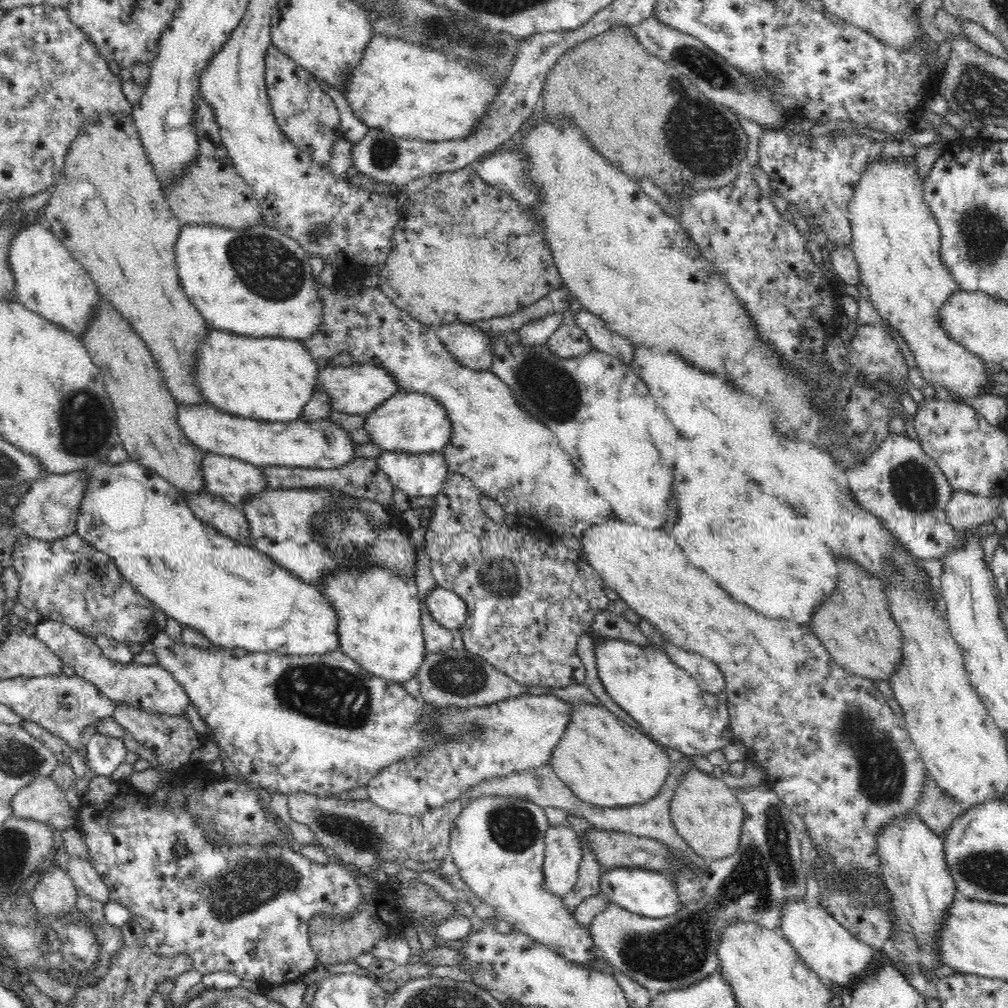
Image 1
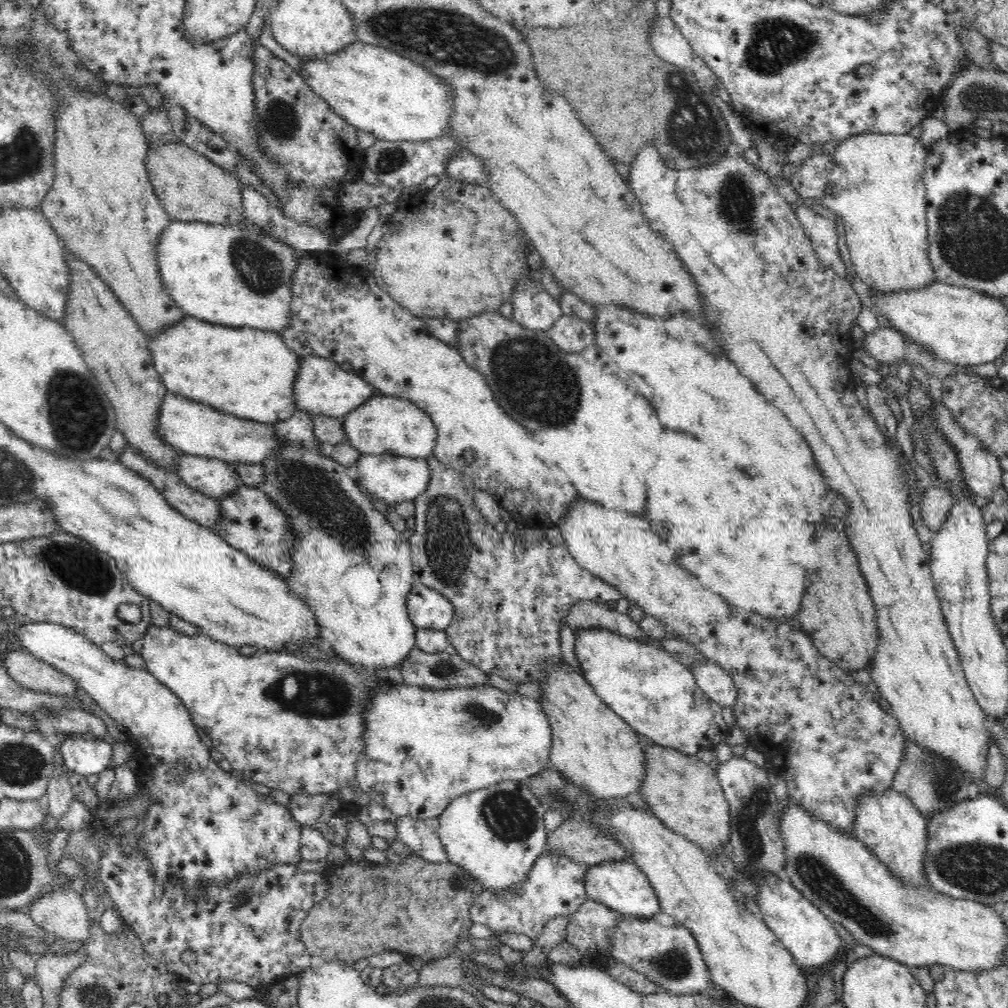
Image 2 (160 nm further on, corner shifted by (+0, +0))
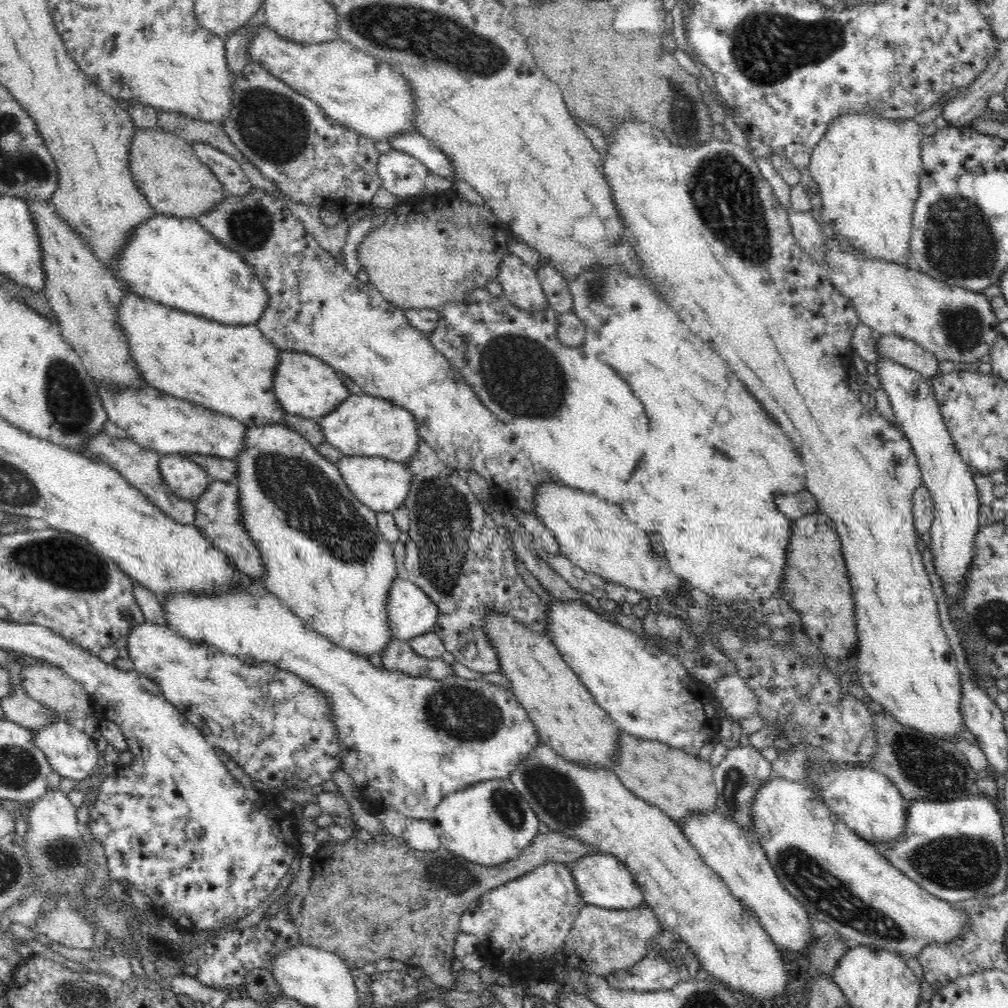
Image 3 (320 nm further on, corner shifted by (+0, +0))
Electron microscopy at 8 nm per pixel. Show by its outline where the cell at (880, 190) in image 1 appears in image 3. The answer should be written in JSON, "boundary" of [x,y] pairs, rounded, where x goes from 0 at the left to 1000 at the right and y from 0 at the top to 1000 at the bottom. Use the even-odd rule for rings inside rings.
{"boundary":[[[853,111],[853,113],[837,113],[833,117],[829,117],[825,124],[821,124],[820,132],[817,133],[815,139],[807,149],[805,160],[803,161],[804,175],[807,181],[811,183],[813,196],[815,197],[814,213],[815,219],[823,222],[828,231],[831,231],[845,239],[845,243],[849,243],[850,248],[855,250],[860,256],[877,257],[878,259],[895,261],[895,263],[906,263],[903,257],[903,235],[905,228],[905,211],[907,208],[908,198],[912,193],[913,170],[915,167],[914,141],[916,138],[915,126],[907,119],[880,119],[869,113],[862,111]]]}

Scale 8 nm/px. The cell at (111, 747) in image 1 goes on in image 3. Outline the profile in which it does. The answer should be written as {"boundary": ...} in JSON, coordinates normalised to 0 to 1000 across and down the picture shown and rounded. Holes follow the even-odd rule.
{"boundary":[[[65,714],[54,715],[32,725],[36,740],[46,748],[45,751],[53,764],[63,772],[71,772],[74,775],[83,774],[90,770],[95,760],[102,757],[102,748],[97,746],[95,736],[82,725],[71,721]]]}

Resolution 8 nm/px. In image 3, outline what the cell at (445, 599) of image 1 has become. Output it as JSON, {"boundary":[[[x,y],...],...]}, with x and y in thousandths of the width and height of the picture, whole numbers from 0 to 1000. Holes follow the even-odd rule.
{"boundary":[[[395,571],[385,589],[384,608],[390,635],[407,636],[429,626],[436,607],[416,581],[401,571]]]}

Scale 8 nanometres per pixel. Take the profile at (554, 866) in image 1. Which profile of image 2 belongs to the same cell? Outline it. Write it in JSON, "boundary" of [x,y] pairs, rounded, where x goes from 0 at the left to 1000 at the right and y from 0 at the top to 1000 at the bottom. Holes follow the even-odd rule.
{"boundary":[[[556,844],[539,845],[525,863],[518,879],[495,886],[480,882],[468,896],[465,906],[470,917],[484,919],[492,930],[509,924],[518,926],[529,934],[546,912],[556,907],[566,909],[573,903],[583,891],[579,873],[580,862],[575,856],[562,851]]]}

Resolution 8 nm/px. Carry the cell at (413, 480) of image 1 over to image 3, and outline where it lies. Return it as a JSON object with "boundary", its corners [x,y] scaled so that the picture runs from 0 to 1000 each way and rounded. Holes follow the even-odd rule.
{"boundary":[[[341,451],[334,462],[349,491],[370,507],[374,509],[389,508],[397,501],[401,501],[409,481],[409,471],[403,460],[378,453]]]}

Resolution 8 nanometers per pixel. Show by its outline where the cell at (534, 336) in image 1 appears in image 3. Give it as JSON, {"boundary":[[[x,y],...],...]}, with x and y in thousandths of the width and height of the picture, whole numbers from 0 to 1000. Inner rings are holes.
{"boundary":[[[511,253],[495,260],[494,280],[508,303],[522,309],[539,309],[546,304],[531,269]]]}

